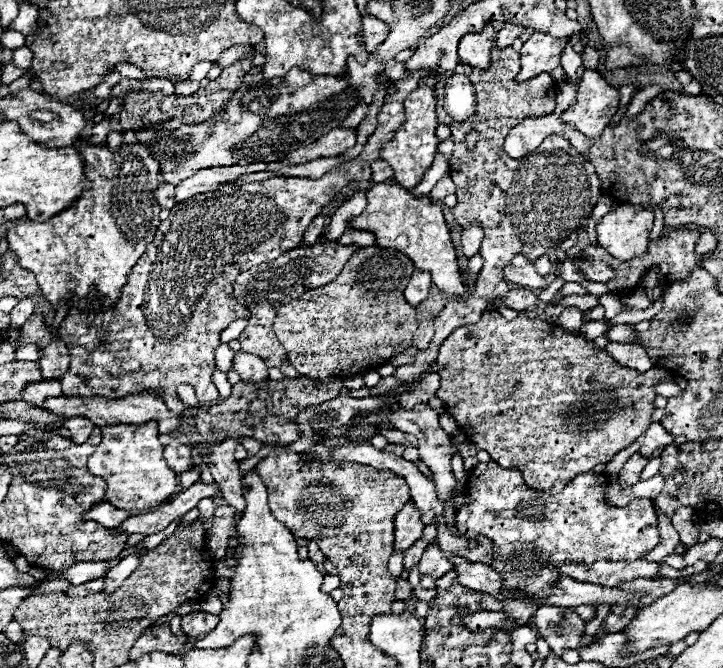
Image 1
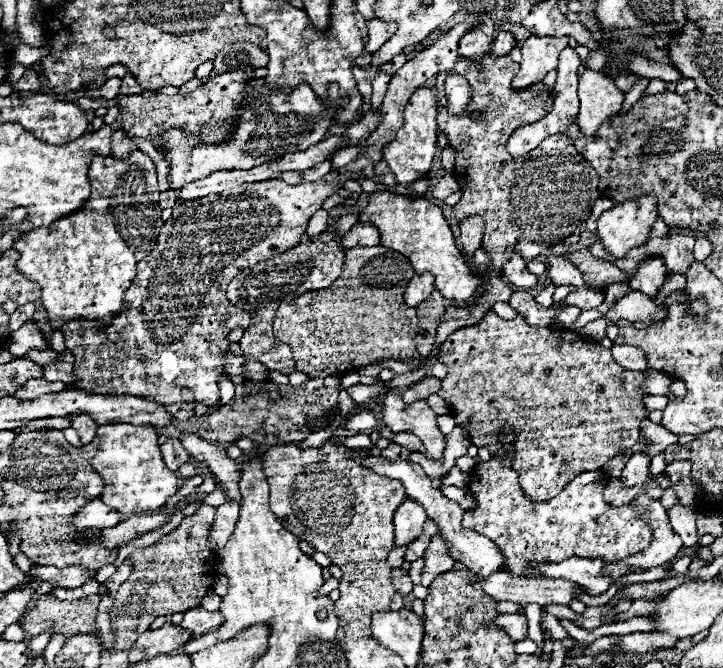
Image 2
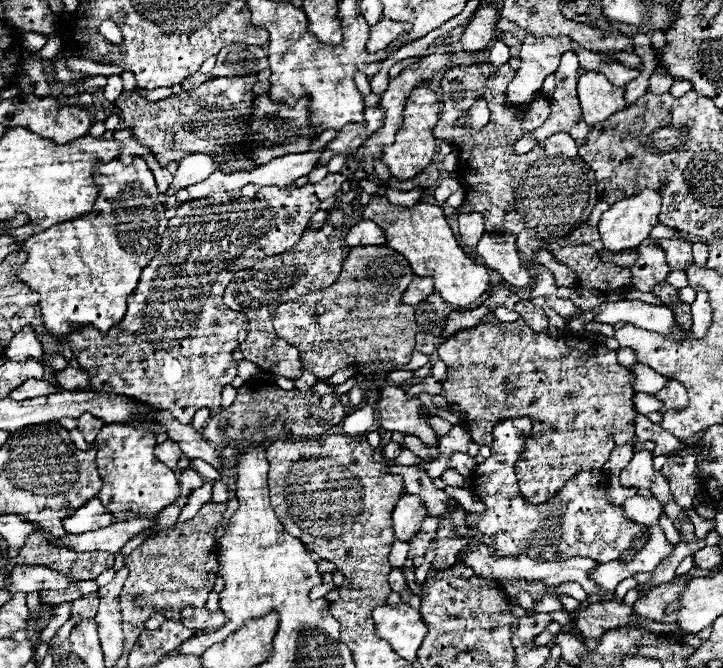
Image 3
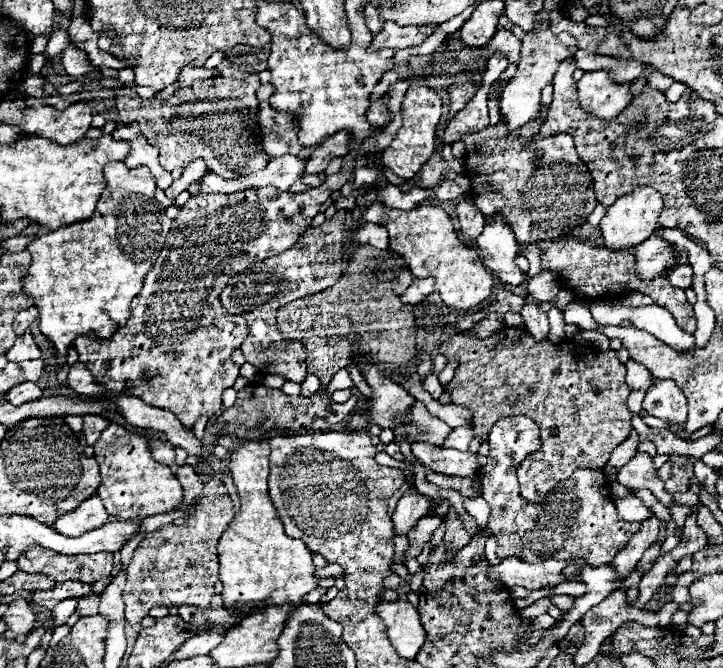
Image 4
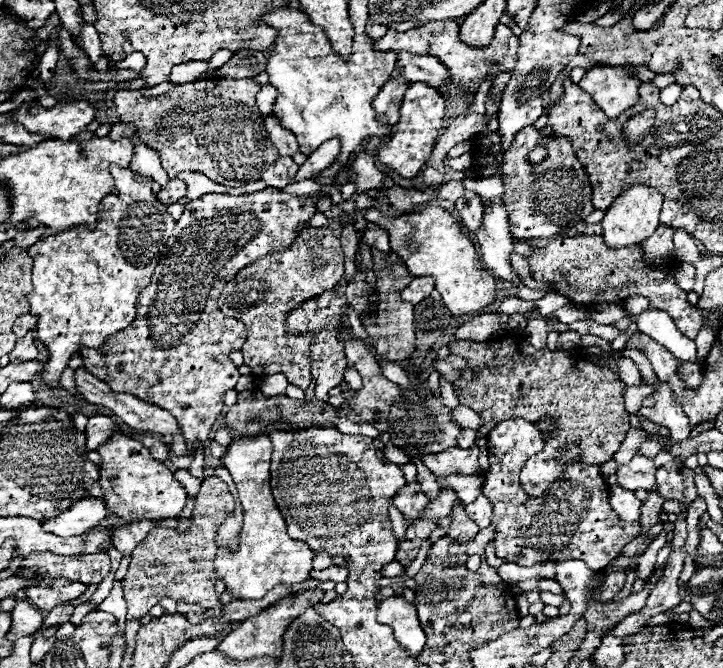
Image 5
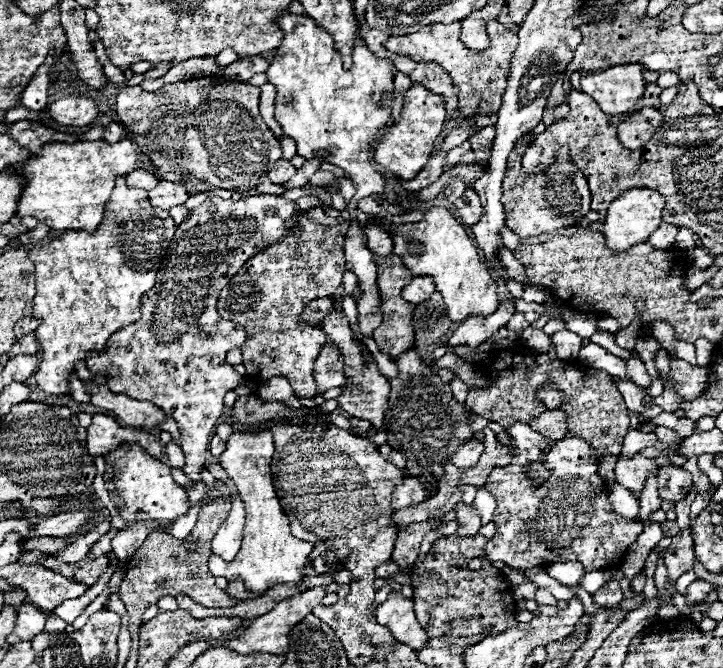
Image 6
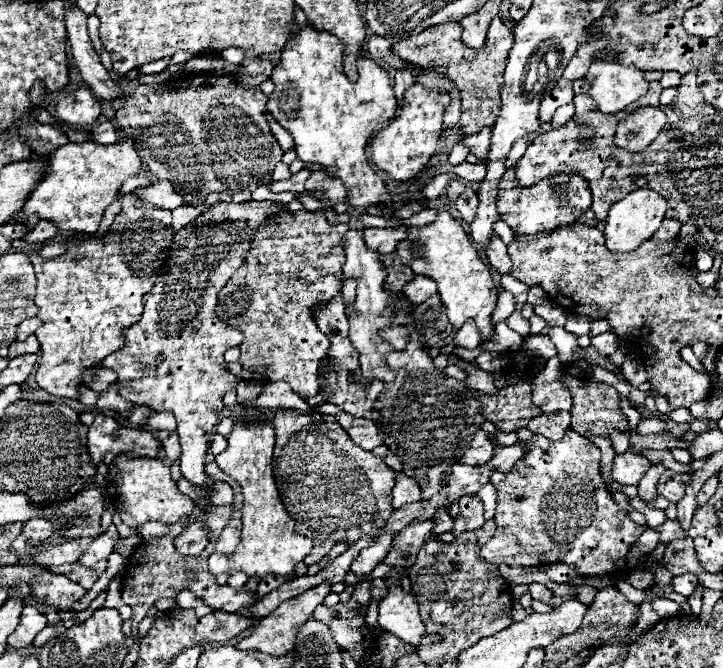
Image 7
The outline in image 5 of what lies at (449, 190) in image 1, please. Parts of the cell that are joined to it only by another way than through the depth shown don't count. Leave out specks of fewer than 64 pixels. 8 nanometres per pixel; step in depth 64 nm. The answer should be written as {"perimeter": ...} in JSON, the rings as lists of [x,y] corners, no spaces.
{"perimeter":[[[456,180],[442,184],[440,190],[438,190],[438,198],[450,200],[450,202],[456,202],[462,194],[464,194],[464,186],[462,186],[462,182],[456,182]]]}

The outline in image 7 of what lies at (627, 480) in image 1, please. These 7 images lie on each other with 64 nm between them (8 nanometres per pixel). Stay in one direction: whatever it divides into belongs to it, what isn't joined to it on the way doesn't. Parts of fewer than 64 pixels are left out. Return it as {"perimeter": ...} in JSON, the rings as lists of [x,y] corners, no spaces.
{"perimeter":[[[624,452],[614,456],[614,466],[612,466],[612,476],[620,484],[638,484],[642,474],[652,466],[650,460],[646,460],[640,454]]]}

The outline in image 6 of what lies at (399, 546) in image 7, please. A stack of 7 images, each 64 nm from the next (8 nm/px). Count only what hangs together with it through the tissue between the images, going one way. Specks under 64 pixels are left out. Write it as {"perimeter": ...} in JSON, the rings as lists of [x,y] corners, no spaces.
{"perimeter":[[[428,520],[426,522],[412,522],[404,530],[400,530],[390,562],[398,564],[402,568],[412,566],[418,558],[420,542],[422,542],[422,536],[418,532],[430,532],[430,530],[432,530],[432,524]]]}

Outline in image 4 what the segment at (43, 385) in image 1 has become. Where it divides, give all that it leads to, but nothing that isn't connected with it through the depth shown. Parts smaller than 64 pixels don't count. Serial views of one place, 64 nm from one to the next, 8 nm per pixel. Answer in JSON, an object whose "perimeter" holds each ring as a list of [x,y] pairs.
{"perimeter":[[[22,382],[20,386],[12,386],[12,390],[8,390],[6,400],[12,402],[14,406],[20,406],[20,402],[32,402],[32,398],[40,398],[42,390],[34,384],[34,382]]]}

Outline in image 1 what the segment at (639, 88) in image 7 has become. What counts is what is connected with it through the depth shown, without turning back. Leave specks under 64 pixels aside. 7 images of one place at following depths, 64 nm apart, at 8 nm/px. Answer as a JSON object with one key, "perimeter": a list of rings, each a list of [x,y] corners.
{"perimeter":[[[586,70],[578,84],[576,104],[560,114],[560,118],[588,138],[598,138],[608,126],[610,118],[616,114],[618,104],[618,90],[610,86],[598,72]]]}

